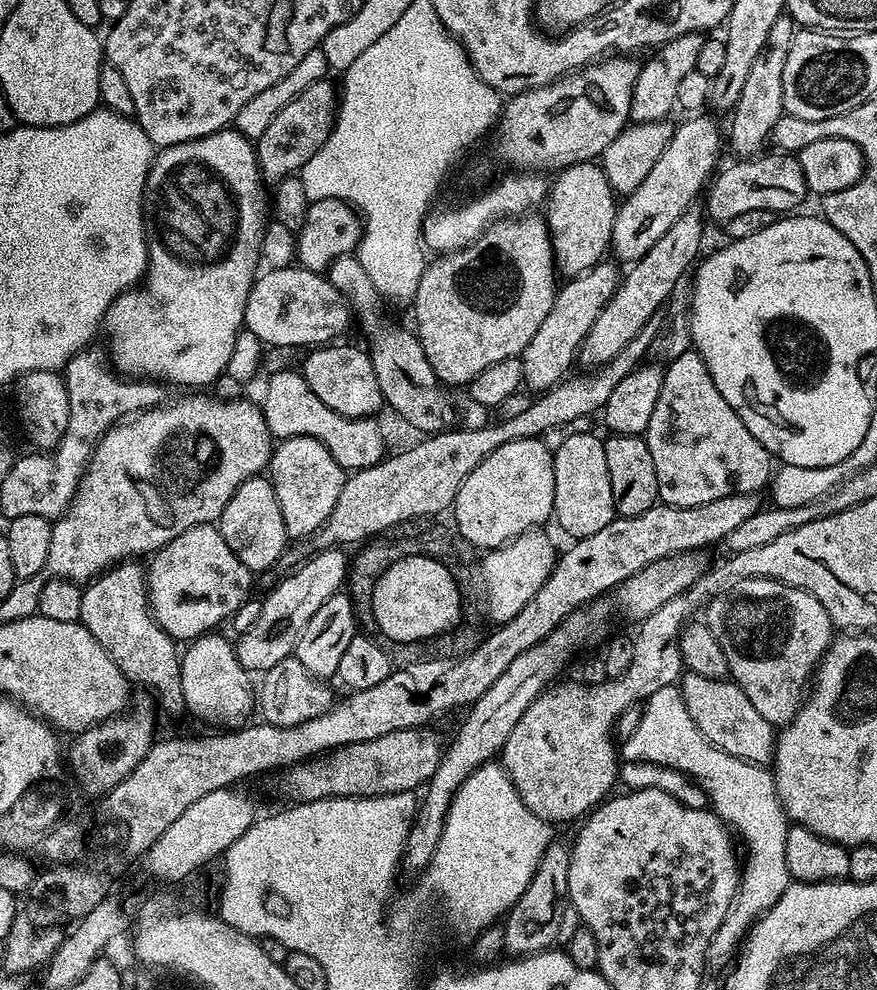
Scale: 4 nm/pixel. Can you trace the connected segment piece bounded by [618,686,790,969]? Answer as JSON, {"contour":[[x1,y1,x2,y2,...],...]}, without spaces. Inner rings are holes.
{"contour":[[662,686,662,690,650,694,643,705,642,722,638,722,634,734,630,734,630,738,622,741,618,748,619,755,629,760,621,763,619,781,625,783,624,786,631,791,662,790,692,809,707,807,708,795,712,799,711,811,737,837,740,835,748,847,748,861,745,859,742,864,736,901,726,914,722,926,718,926,714,938,710,938,707,967,720,968,728,959,729,963,737,955,749,928,770,910,770,906,774,906,774,902,778,902,778,898,782,898,790,883,786,870,784,837,780,834,772,836,772,820,785,819,784,807,780,805,776,793,776,777,763,764,751,764,726,754,721,748,715,748,696,729,679,687],[681,772,693,776,697,786,691,786]]}

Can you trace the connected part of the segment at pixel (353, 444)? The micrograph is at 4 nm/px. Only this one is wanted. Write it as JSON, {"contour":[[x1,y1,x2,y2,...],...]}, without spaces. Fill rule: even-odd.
{"contour":[[299,371,274,372,267,379,262,407,266,426,277,441,299,436,318,438,318,442,322,442,326,450,334,454,334,462,338,462,345,470,369,468,385,459,386,447,382,430,375,419,359,420,330,410,330,406,326,406,326,402,322,402,322,398,310,390,306,378]]}

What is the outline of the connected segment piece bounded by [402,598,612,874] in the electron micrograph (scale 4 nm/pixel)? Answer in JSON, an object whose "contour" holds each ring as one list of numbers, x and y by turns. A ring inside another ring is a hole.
{"contour":[[604,598,597,599,591,607,579,608,562,618,560,625,550,634,546,634,542,642,518,654,518,658,514,658,514,662,506,666,502,678,498,678,498,682,494,682,494,686,490,686,490,690,486,690,486,694,482,694,482,698,478,698,476,703,467,709,468,717,465,718,464,725,457,732,456,738,447,743,444,756,438,762,438,770,434,770,423,789,424,796,422,792,419,797,404,847,403,871,420,874,430,866,434,850,438,850,438,838,442,838,444,819,450,810,450,802,454,802,454,794,462,786,462,782,470,778,474,769,501,755,502,745,510,738,524,711,557,679,555,676,563,670,564,664,570,663,579,652,584,652,595,644,600,646,605,643,609,635,608,619,612,616,612,608,606,601],[484,732,488,736,496,732,497,741,484,736]]}

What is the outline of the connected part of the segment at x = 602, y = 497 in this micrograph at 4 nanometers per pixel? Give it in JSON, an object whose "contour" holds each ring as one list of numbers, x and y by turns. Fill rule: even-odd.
{"contour":[[596,432,574,434,566,439,557,450,553,451,554,462,554,513,555,523,560,523,560,528,568,538,579,538,598,534,602,526,610,526,612,520,617,519,616,507,614,506,614,494,610,486,610,470,606,470,606,450,604,440]]}

